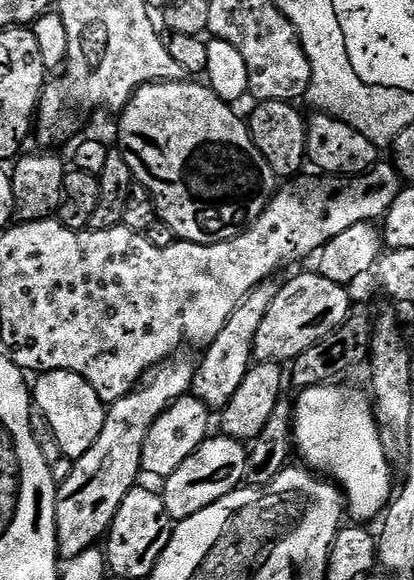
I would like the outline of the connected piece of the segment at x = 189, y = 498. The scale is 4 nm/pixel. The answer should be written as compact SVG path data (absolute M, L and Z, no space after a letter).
M224 433L214 434L203 442L171 475L164 480L163 498L170 520L180 521L207 509L227 493L242 486L245 478L247 447L242 440L230 439Z

